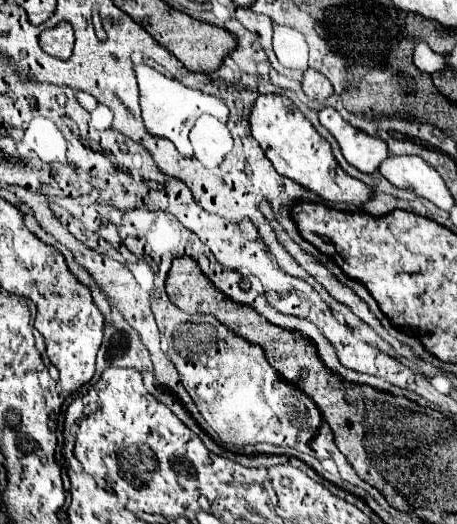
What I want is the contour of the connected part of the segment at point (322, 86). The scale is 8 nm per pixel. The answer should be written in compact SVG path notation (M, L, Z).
M308 68L304 72L302 90L312 100L326 100L328 96L332 96L332 84L330 84L330 80L322 72L312 70L312 68Z

